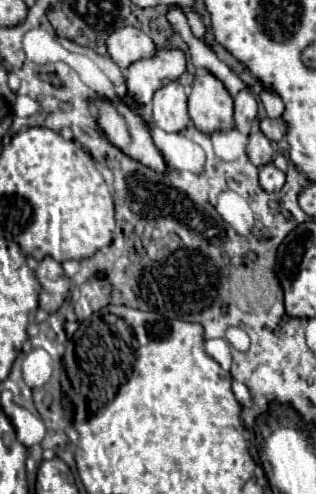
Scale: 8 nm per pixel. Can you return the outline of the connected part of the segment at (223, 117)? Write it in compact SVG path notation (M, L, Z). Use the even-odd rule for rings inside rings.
M199 73L189 95L189 117L193 125L211 135L219 129L233 129L233 99L223 83L211 73Z

